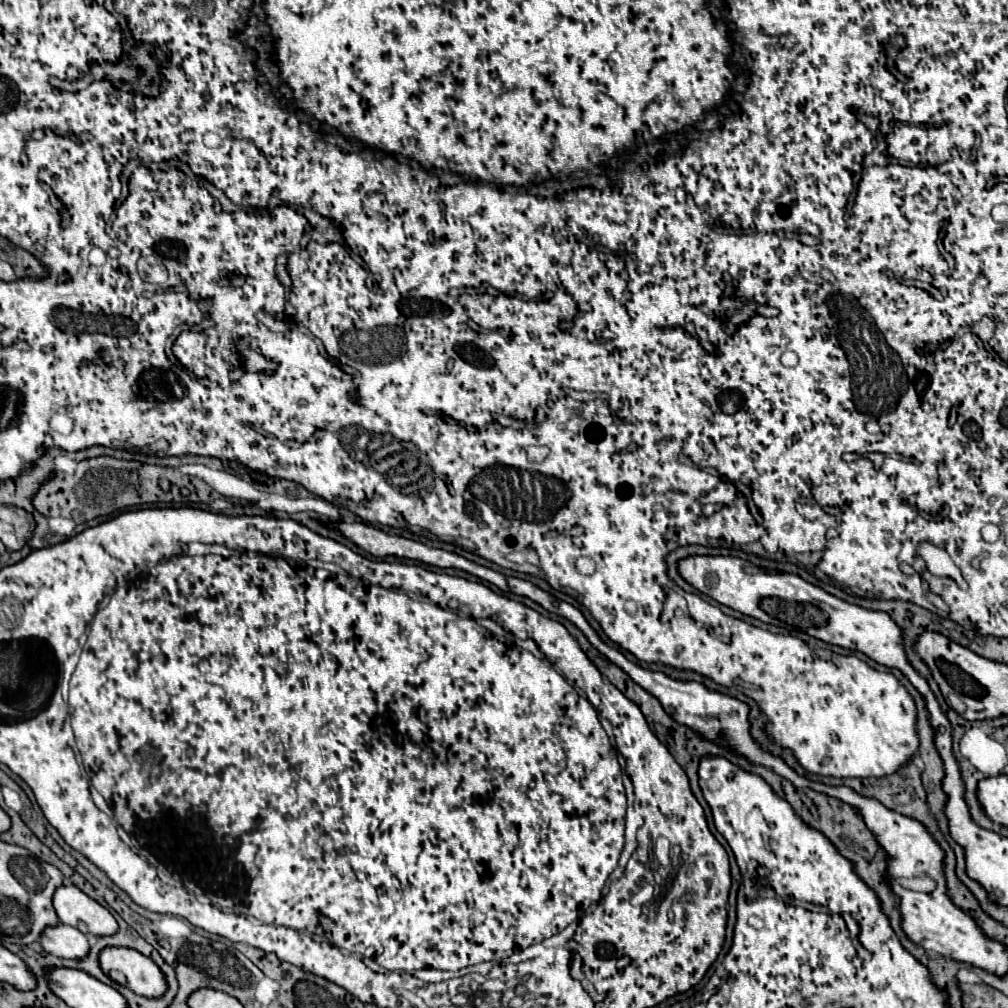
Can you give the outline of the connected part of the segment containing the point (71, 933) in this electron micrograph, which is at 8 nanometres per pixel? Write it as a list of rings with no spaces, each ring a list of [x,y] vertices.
[[[64,923],[48,927],[48,931],[40,935],[40,943],[44,951],[64,959],[84,959],[90,949],[86,935],[82,931],[76,931],[76,927],[68,927]]]

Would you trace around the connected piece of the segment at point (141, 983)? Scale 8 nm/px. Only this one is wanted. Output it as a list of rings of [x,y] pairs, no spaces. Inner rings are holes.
[[[104,947],[98,955],[102,971],[122,987],[144,997],[160,997],[166,989],[162,971],[152,959],[130,947]]]

